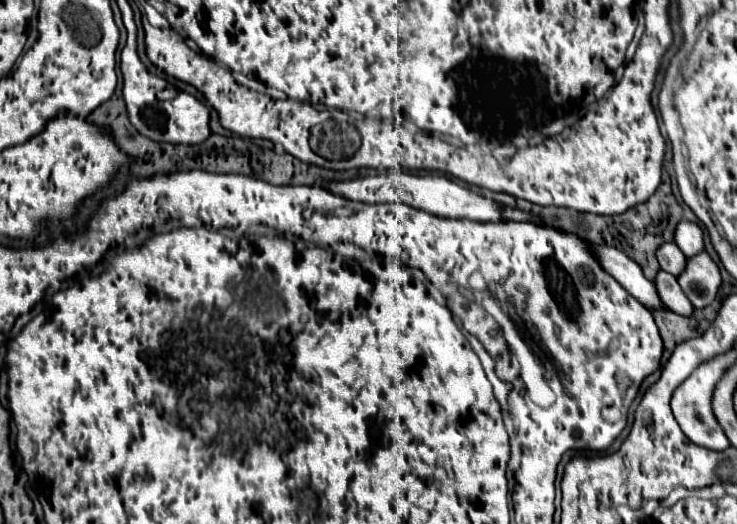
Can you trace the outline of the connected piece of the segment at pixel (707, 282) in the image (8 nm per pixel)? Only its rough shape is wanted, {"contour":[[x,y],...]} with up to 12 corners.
{"contour":[[700,253],[688,259],[678,283],[694,309],[710,305],[720,269]]}

